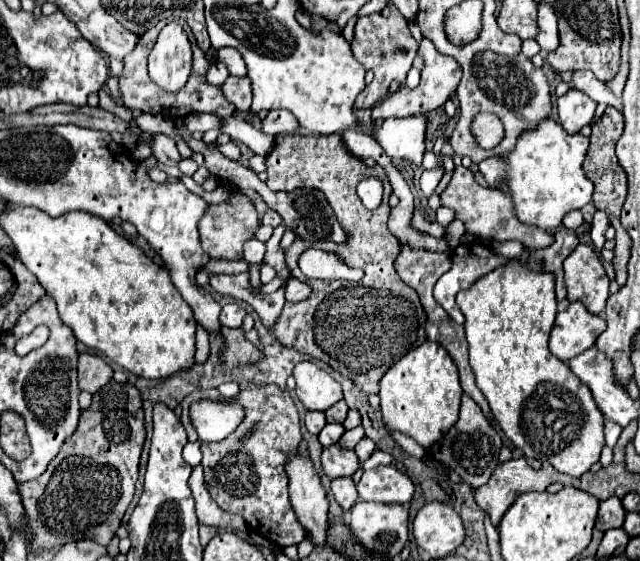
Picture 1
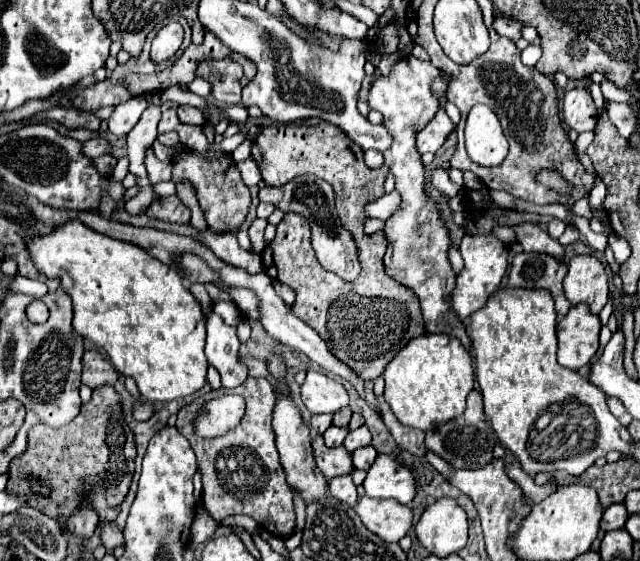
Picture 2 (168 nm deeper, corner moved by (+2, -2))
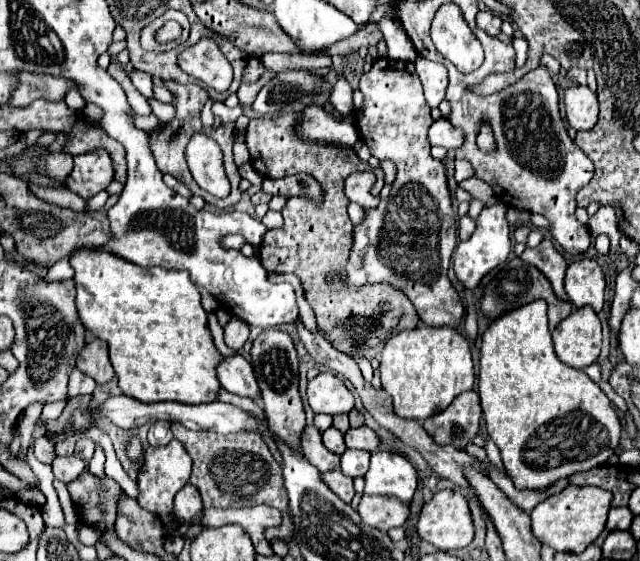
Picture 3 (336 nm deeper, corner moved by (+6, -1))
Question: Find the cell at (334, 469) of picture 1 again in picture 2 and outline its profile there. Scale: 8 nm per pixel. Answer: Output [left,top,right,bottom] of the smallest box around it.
[313,435,353,479]

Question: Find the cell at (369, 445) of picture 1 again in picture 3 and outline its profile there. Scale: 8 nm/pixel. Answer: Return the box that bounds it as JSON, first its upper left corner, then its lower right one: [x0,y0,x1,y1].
[341,450,369,478]

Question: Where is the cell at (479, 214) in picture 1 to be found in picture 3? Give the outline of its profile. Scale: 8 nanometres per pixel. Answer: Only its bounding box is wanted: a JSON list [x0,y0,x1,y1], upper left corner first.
[521,238,567,300]

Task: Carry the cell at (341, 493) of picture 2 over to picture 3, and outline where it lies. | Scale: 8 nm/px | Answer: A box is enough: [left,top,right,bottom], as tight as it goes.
[321,470,355,502]

